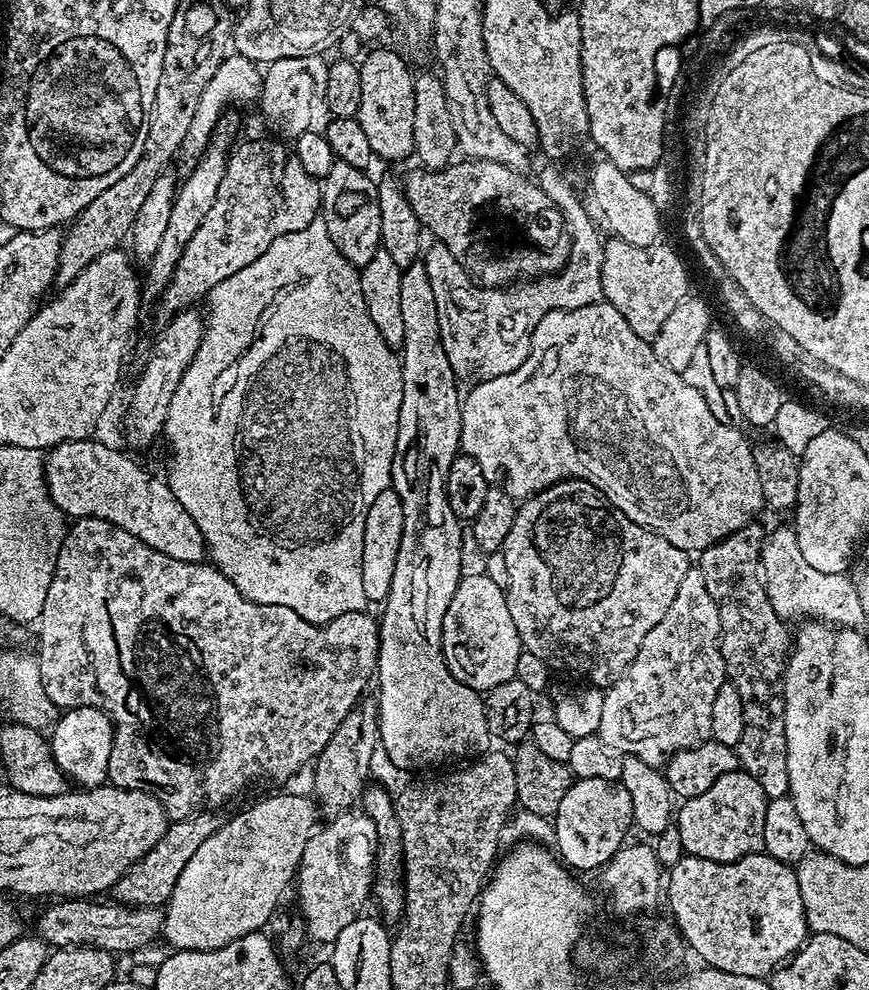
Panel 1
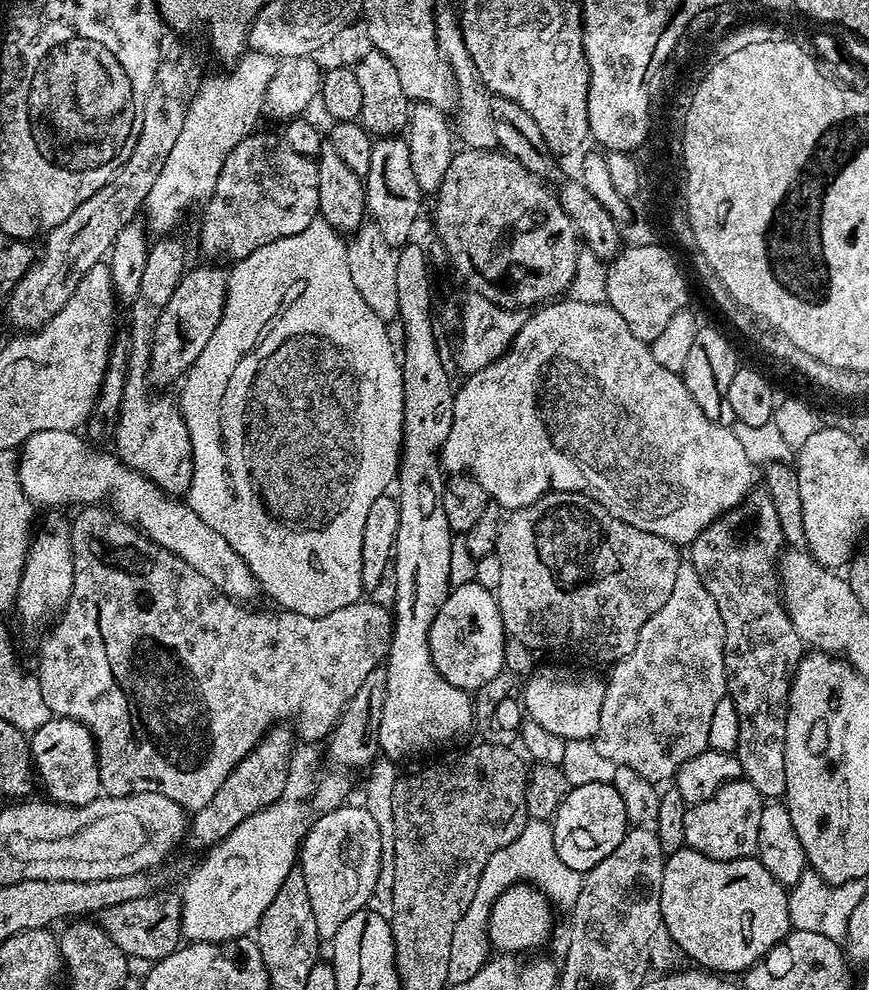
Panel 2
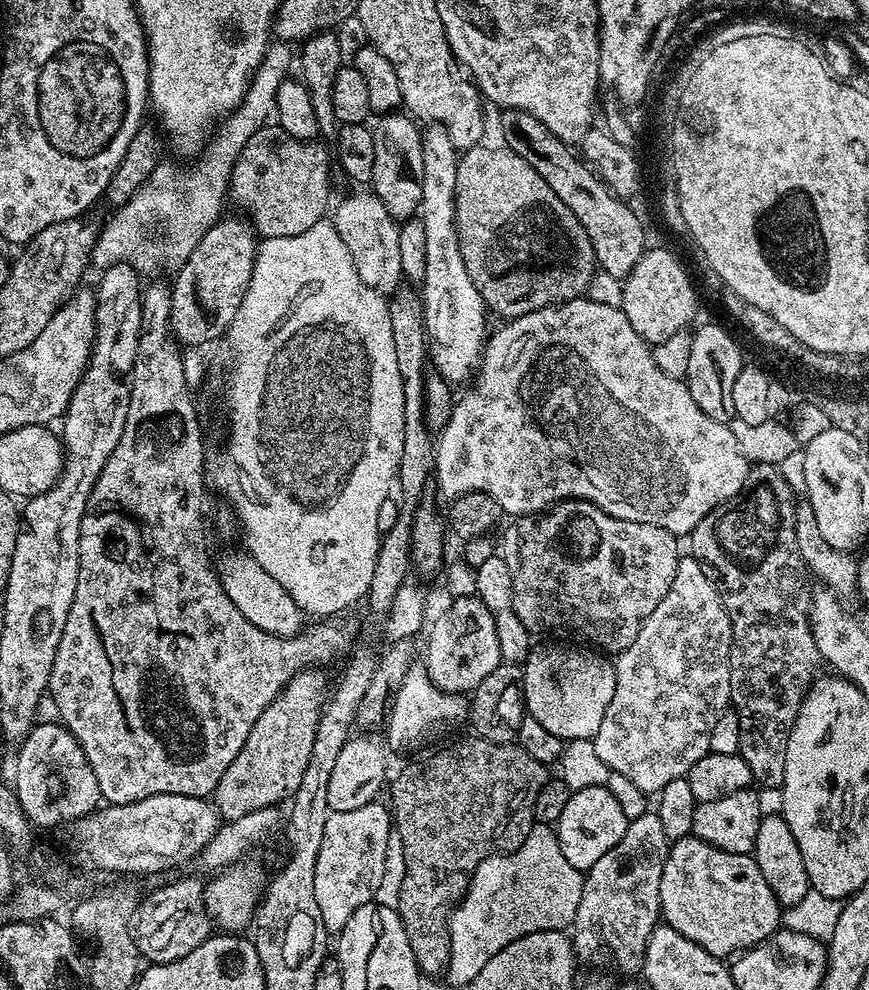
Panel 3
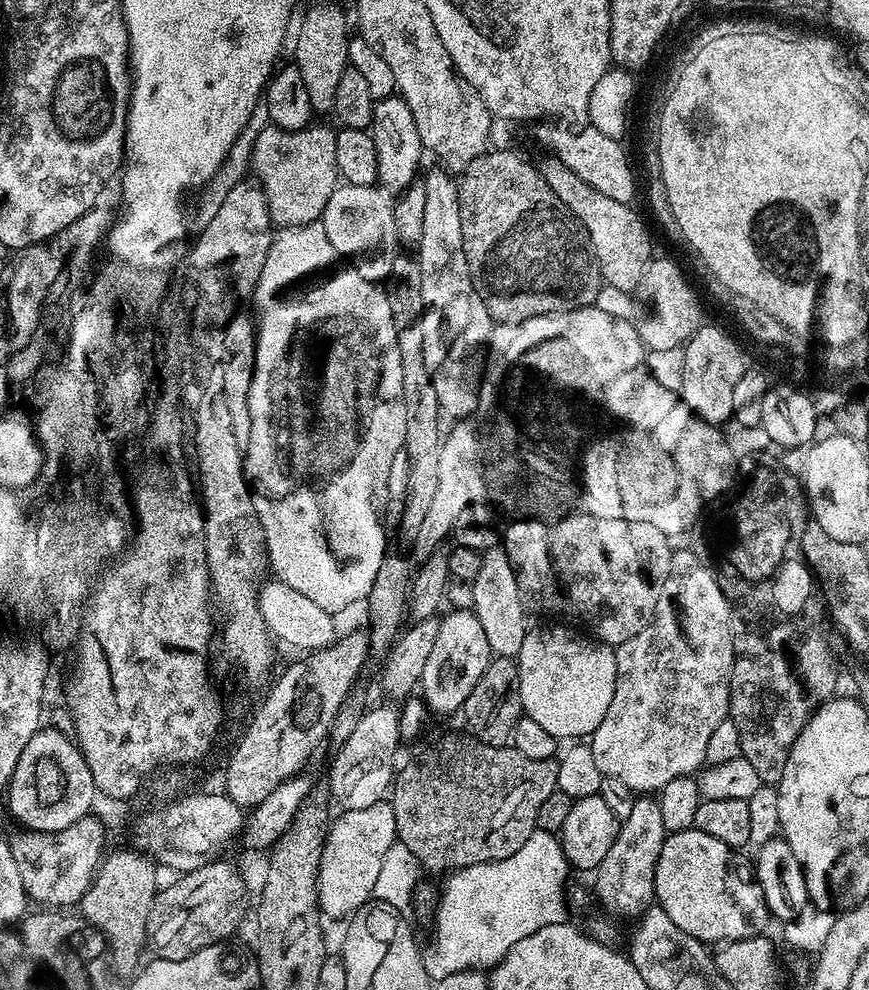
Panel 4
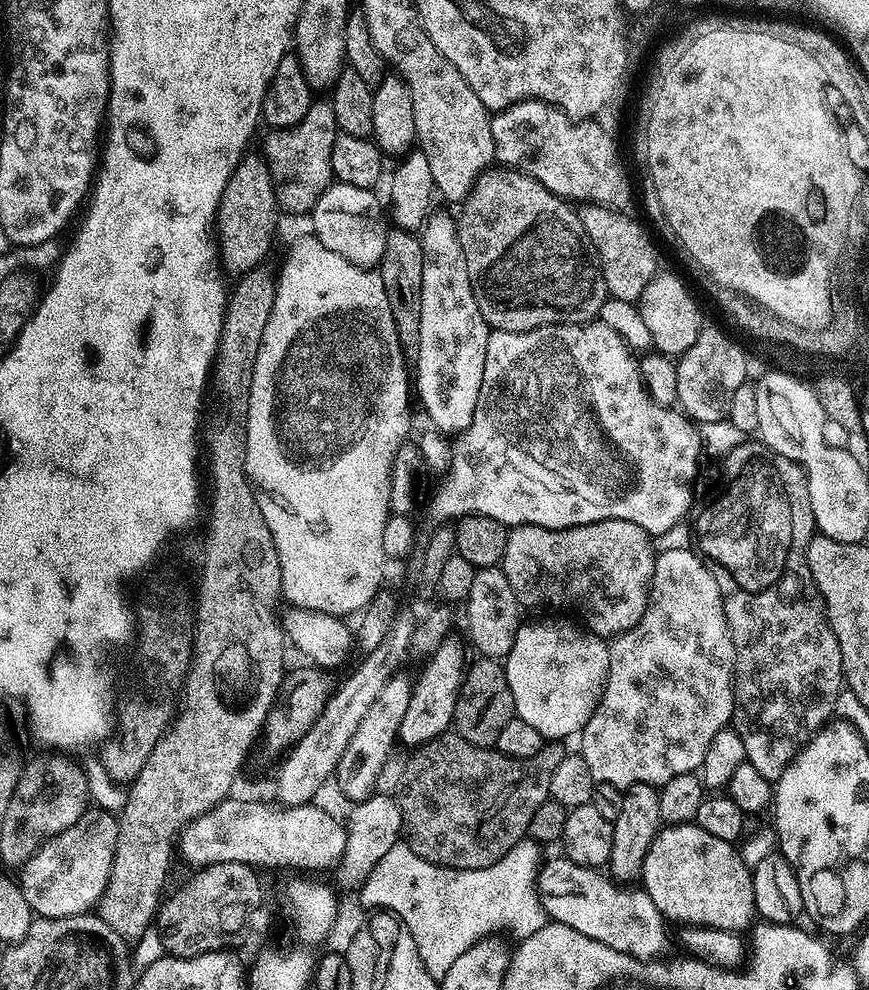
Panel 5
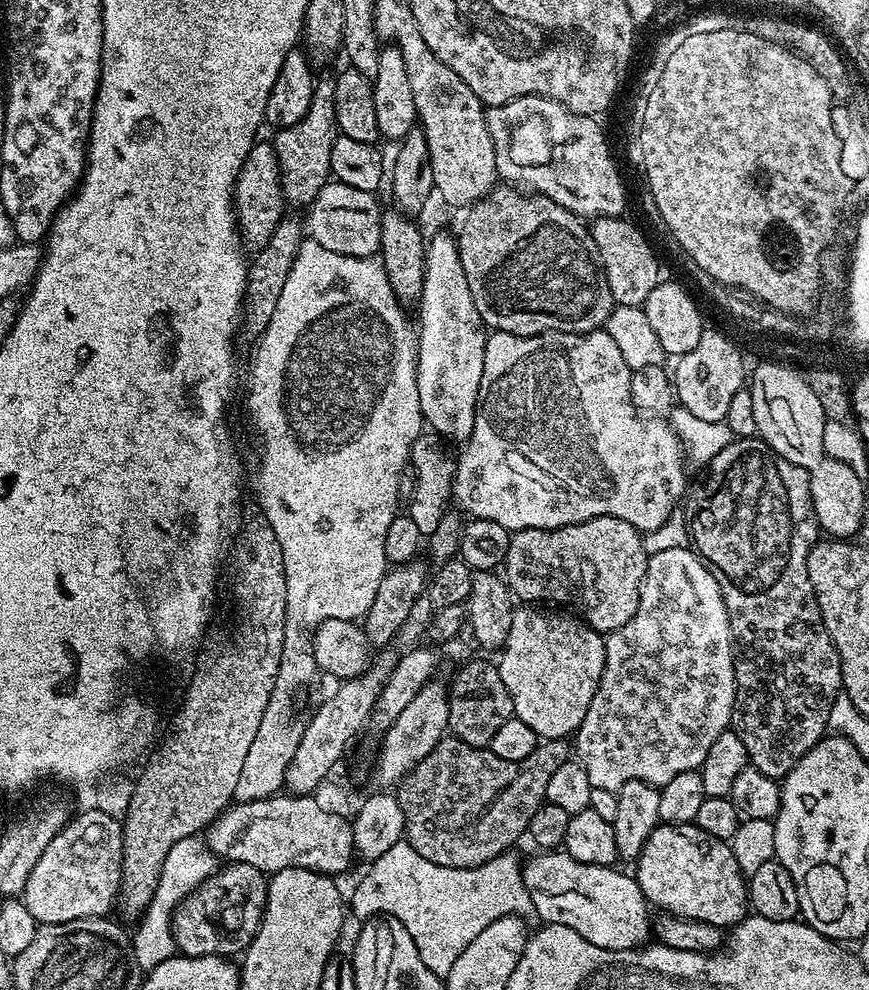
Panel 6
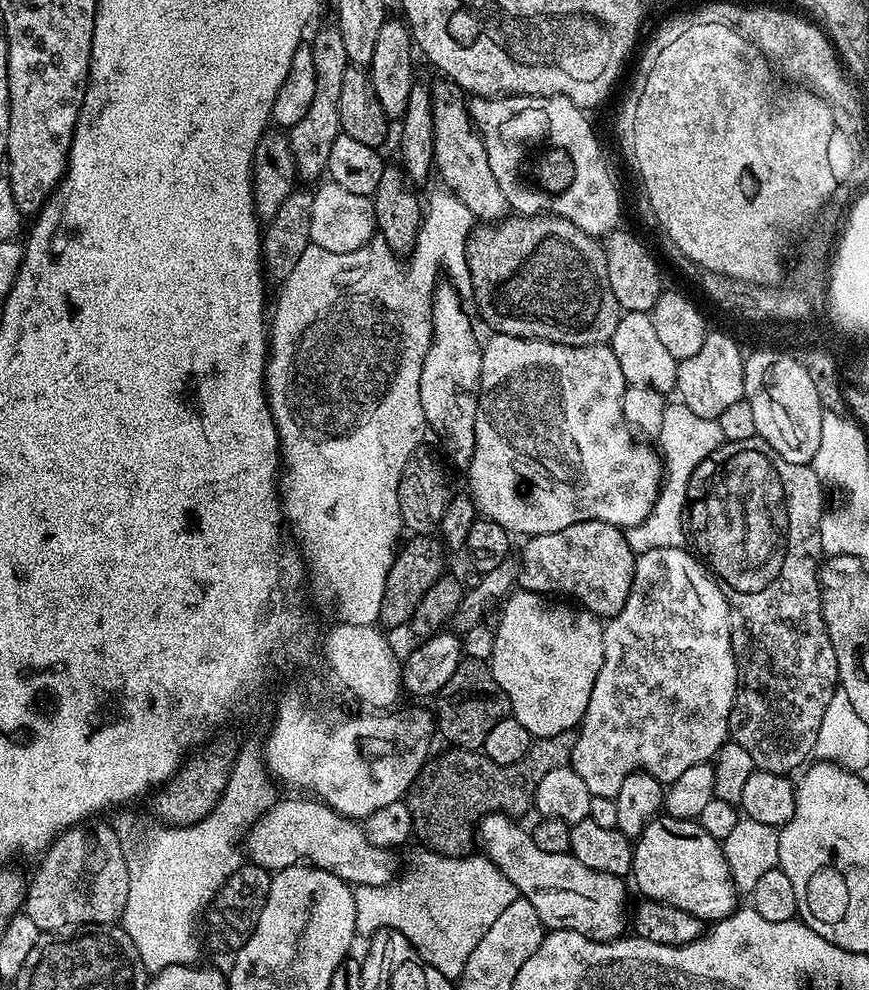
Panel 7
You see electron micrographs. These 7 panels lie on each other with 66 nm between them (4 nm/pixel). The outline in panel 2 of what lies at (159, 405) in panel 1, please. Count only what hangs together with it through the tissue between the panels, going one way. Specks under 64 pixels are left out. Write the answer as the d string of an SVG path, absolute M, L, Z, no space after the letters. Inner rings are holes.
M204 264L201 268L189 267L181 276L170 302L158 318L158 326L152 335L152 358L149 365L153 385L172 384L181 379L192 367L192 363L206 350L206 342L214 338L218 322L222 322L224 303L228 293L229 273L220 268Z

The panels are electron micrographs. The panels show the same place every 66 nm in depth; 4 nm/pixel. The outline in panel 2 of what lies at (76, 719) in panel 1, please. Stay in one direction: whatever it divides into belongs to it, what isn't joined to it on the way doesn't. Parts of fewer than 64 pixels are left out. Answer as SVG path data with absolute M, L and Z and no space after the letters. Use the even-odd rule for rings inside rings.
M57 716L31 733L32 763L35 775L48 791L47 799L54 804L84 806L101 795L99 758L96 739L85 724L65 716Z

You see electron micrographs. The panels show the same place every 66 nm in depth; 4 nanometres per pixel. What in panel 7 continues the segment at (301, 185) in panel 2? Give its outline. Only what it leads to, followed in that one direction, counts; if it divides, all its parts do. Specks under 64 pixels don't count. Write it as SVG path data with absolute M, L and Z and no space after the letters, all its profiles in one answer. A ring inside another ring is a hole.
M335 26L320 28L316 37L310 40L314 54L314 102L310 110L306 110L306 118L295 124L290 130L288 142L292 147L297 177L302 181L319 181L325 175L330 158L330 146L334 146L334 138L342 135L338 118L338 98L342 91L342 74L349 68L346 58L346 46L342 46L342 34Z

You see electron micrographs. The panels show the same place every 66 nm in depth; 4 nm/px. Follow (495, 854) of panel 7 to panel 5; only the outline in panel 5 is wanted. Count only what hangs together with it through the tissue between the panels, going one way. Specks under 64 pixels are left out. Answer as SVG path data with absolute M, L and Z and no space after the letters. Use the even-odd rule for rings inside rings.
M559 859L549 864L547 861L538 873L538 887L541 897L546 898L544 911L549 921L570 926L570 930L578 930L578 934L586 934L586 938L594 938L594 942L602 942L610 950L630 954L636 960L652 962L663 957L660 955L668 948L669 925L648 892L636 886L617 886L603 871Z

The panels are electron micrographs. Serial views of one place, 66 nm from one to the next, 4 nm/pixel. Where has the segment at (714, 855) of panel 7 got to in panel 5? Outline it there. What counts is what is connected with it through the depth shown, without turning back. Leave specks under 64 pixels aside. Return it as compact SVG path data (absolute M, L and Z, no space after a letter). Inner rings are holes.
M695 822L669 824L657 832L646 854L642 888L650 894L654 906L658 906L665 921L677 920L680 926L717 928L740 934L751 929L758 916L752 877L753 869L741 858L740 848L733 841L714 838L714 834L706 834L706 830L702 830Z

